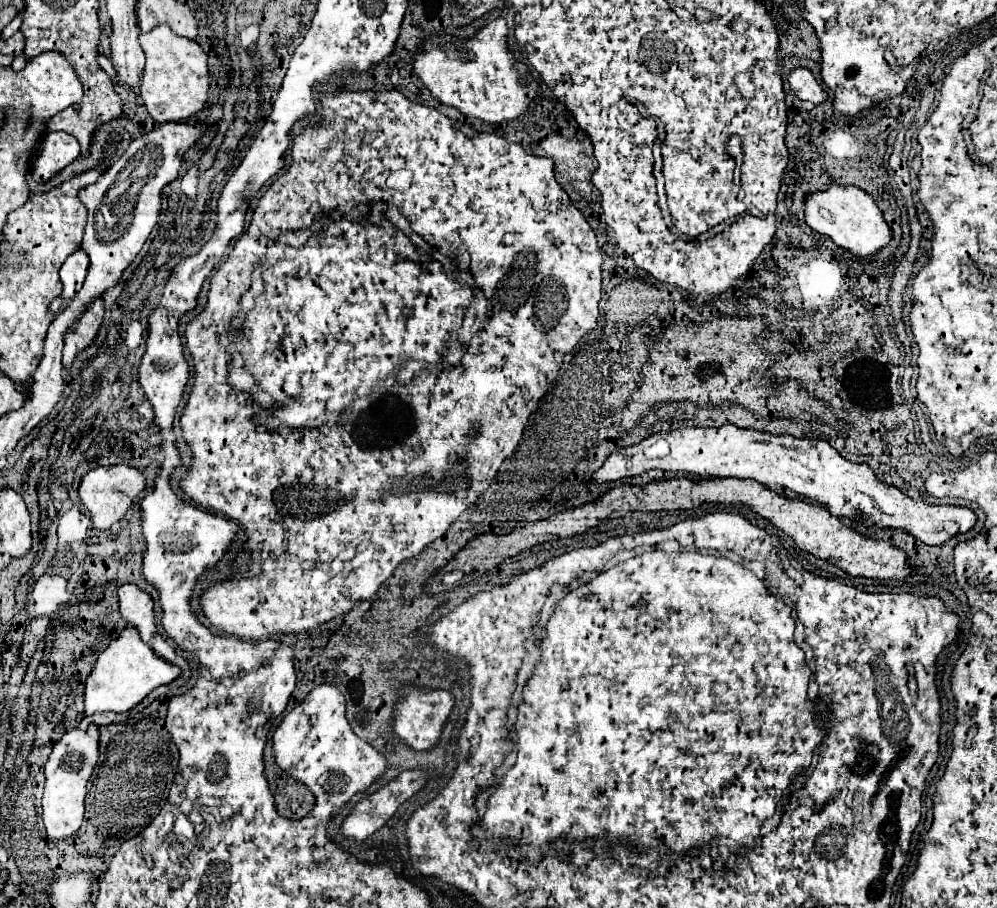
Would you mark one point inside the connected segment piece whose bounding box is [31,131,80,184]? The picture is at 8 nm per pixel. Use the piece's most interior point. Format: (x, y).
(59, 149)

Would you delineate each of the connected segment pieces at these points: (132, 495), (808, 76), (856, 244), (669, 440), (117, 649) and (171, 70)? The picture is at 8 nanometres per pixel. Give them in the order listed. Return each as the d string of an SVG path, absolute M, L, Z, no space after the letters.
M128 464L98 466L98 468L92 468L90 472L84 474L84 478L78 486L78 498L84 504L84 508L90 512L92 524L100 530L108 530L112 524L116 524L118 520L124 518L124 514L128 512L132 502L140 496L144 486L146 486L144 476Z
M802 66L792 68L792 72L788 76L788 84L790 84L792 94L798 96L800 100L808 100L812 104L820 104L826 98L826 94L822 92L820 84L816 82L814 74L808 68L802 68Z
M830 182L824 190L814 190L804 198L804 212L806 224L812 230L832 238L834 244L850 250L854 256L860 258L876 254L892 238L890 226L884 222L874 198L858 186L842 186L838 182Z
M726 424L726 426L718 426L718 428L678 428L678 430L670 430L666 434L652 434L648 438L644 438L640 444L618 448L592 474L590 484L604 484L604 482L622 480L622 478L636 476L636 474L642 474L642 472L652 470L652 468L674 472L678 476L752 478L752 480L758 480L760 484L766 484L766 486L770 484L770 486L790 488L790 490L798 492L804 498L820 502L822 506L826 506L832 512L832 516L840 518L840 516L862 514L862 520L866 524L874 522L874 524L878 524L882 528L908 530L914 538L918 538L918 540L922 540L924 544L930 544L930 546L944 544L952 536L956 536L960 532L966 532L966 530L970 530L976 524L976 516L974 516L974 512L970 508L948 506L948 504L944 504L944 506L930 506L924 500L920 500L920 502L912 500L900 488L888 486L882 480L878 480L878 476L872 472L872 468L868 464L856 464L856 462L850 462L844 456L840 456L838 450L834 450L826 440L794 438L790 434L774 436L770 432L760 432L760 430L752 430L752 428L738 428L734 424Z
M126 626L98 656L90 676L84 682L84 710L86 716L98 712L126 712L136 706L156 686L170 684L180 676L180 668L162 660L146 646L132 626Z
M160 24L148 34L140 34L140 44L146 54L146 68L140 82L140 96L154 122L180 122L198 114L208 100L208 56L196 40L182 38Z

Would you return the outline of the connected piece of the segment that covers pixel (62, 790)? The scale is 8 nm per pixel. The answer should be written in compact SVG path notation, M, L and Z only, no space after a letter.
M88 726L88 730L68 730L52 748L46 762L46 786L42 796L42 820L48 832L48 838L60 840L78 832L84 818L84 796L86 782L98 760L98 728Z

